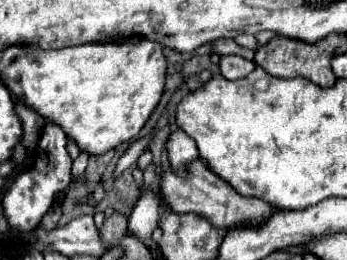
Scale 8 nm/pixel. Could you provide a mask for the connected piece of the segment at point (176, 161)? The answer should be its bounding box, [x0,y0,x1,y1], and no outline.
[166,131,198,177]

